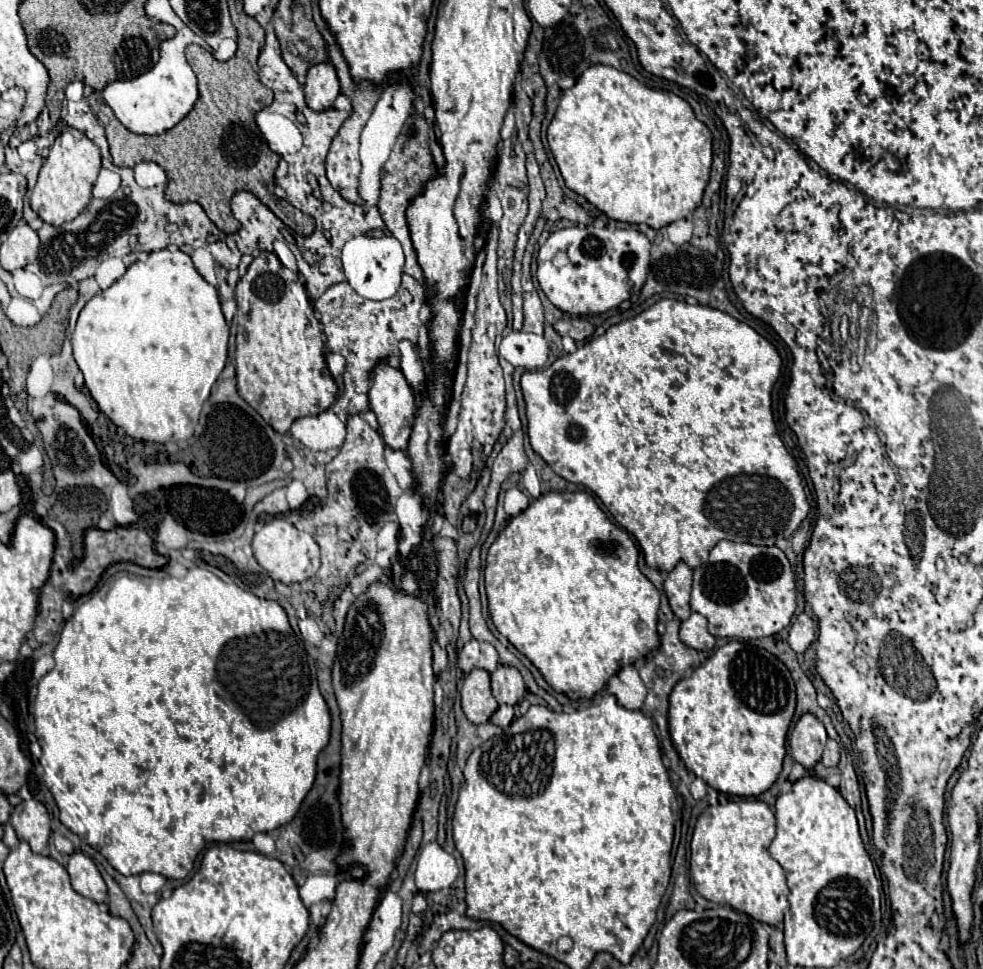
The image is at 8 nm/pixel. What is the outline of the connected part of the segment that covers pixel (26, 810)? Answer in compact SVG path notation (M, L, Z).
M39 801L19 803L13 809L9 823L15 829L17 837L29 843L33 853L43 853L43 849L47 849L51 825L49 825L49 813L43 803Z

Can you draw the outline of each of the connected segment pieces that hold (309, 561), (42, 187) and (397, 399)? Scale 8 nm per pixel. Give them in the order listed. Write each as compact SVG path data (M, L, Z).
M275 517L273 521L265 523L261 531L255 533L253 537L253 553L257 563L275 579L281 581L285 585L293 585L293 583L303 583L307 579L311 579L317 571L319 571L319 545L315 543L315 539L309 533L299 531L293 523Z
M67 129L61 133L39 171L37 185L31 191L31 209L49 225L63 225L73 221L91 201L91 189L101 169L101 151L81 131Z
M379 361L375 365L373 381L369 389L369 407L377 415L383 441L391 449L407 447L407 439L411 435L411 415L415 413L415 393L413 393L413 387L407 383L401 369L391 367L387 361Z

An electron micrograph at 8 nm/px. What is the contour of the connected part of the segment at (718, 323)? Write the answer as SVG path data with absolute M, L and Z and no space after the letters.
M661 299L633 319L609 327L601 337L581 345L575 353L559 357L553 365L539 371L525 371L521 377L521 391L527 405L527 435L533 451L563 479L579 483L593 491L615 521L627 529L639 543L645 563L651 569L671 571L679 561L689 567L699 567L709 559L711 547L717 541L739 541L751 545L775 545L777 539L789 539L793 531L809 513L809 503L803 483L797 473L797 463L785 449L777 435L771 413L771 389L781 371L781 357L777 349L755 333L749 325L733 319L731 315L705 307L689 305L675 299Z

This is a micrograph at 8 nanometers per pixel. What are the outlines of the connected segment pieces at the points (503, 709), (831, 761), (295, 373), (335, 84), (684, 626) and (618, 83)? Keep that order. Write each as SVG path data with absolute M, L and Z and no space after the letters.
M501 705L491 717L491 723L499 725L499 727L509 727L511 721L513 721L513 707L511 705Z
M833 739L827 741L827 745L825 745L825 749L823 749L823 759L821 759L821 763L823 763L825 767L835 767L835 765L839 763L839 745L837 745L837 741L833 741Z
M263 251L249 265L245 277L239 279L235 289L237 311L237 331L230 327L229 339L236 339L235 368L237 391L259 415L277 431L287 433L295 419L307 415L319 415L335 403L337 385L331 379L323 357L321 323L315 319L313 305L307 299L307 291L295 273L281 265L275 253Z
M329 61L313 65L307 71L307 81L305 81L307 105L315 111L329 109L333 107L337 95L339 95L339 79L335 67L331 67Z
M691 613L691 617L681 623L679 637L687 647L697 651L711 651L715 645L715 637L707 631L707 619L699 613Z
M591 65L571 89L561 93L557 113L547 129L547 143L567 189L583 195L609 219L629 225L647 223L655 231L689 217L701 205L713 161L711 131L695 119L687 101L669 91L653 91L607 65Z

